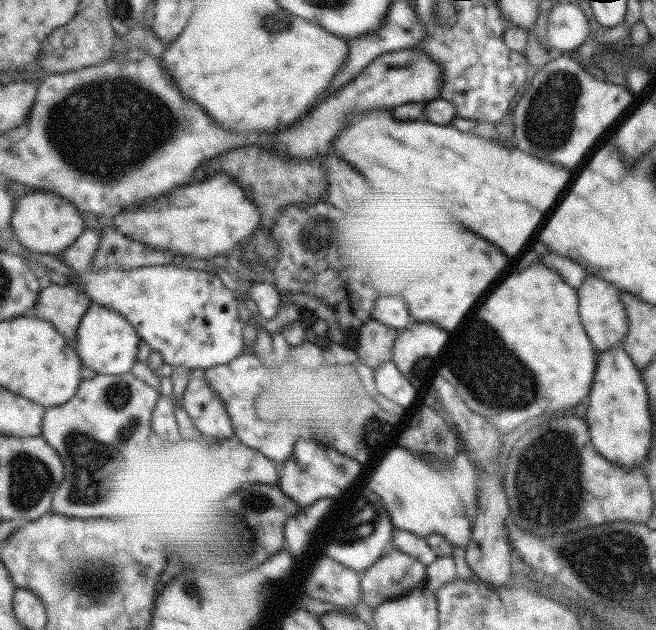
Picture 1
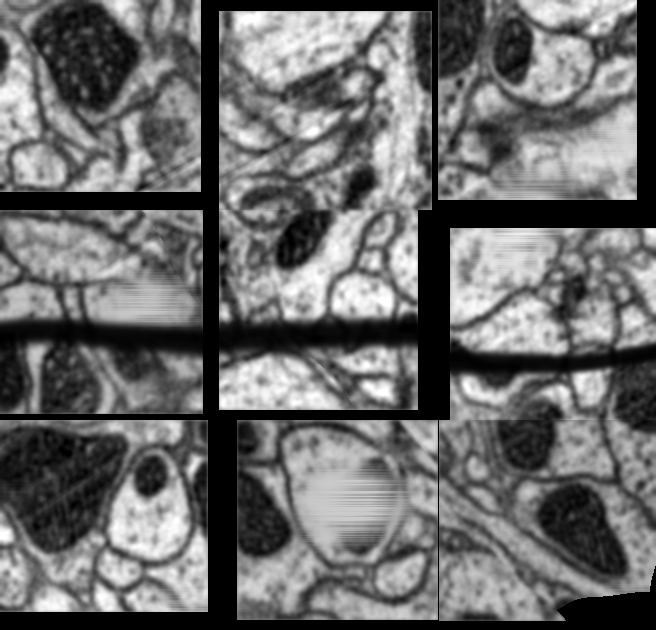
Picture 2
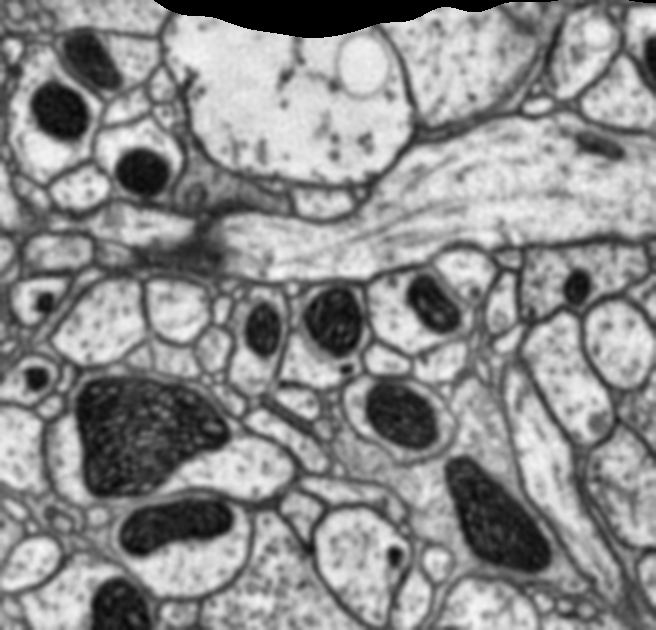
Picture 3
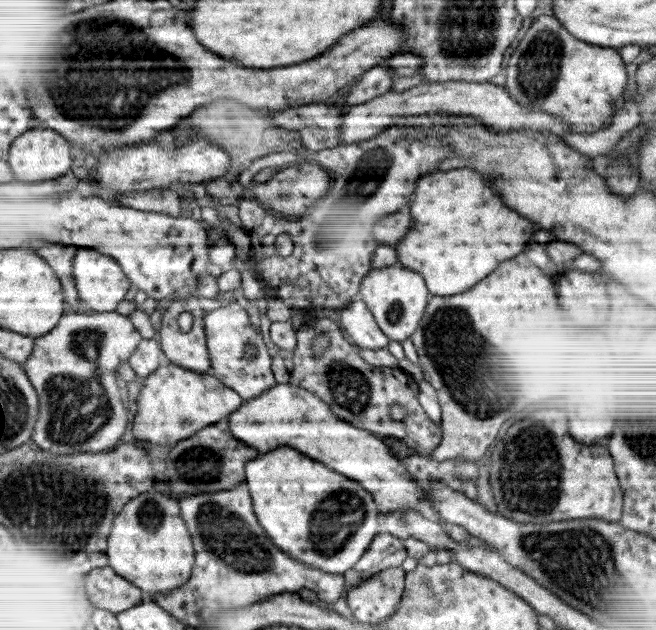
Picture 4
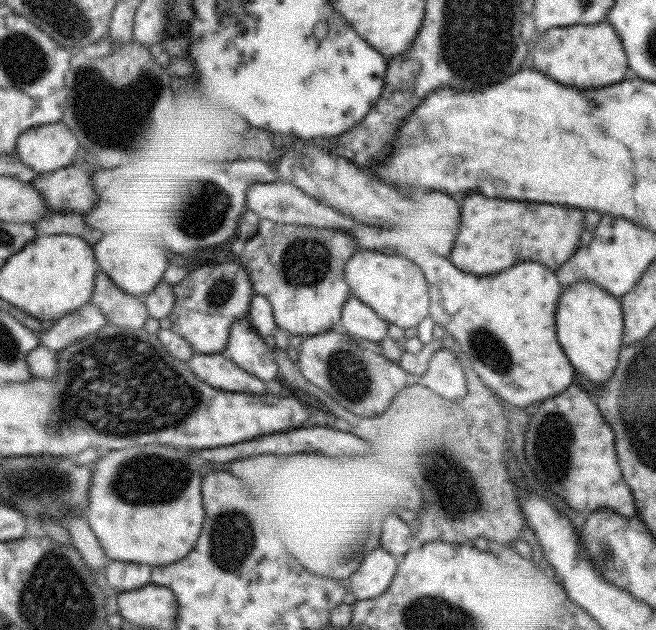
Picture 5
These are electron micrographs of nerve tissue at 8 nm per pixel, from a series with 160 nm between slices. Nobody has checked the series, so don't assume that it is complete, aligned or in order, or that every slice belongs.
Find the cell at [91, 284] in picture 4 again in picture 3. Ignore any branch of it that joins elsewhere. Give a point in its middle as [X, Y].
[179, 310]

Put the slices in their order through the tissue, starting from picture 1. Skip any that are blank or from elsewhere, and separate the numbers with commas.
1, 4, 2, 5, 3

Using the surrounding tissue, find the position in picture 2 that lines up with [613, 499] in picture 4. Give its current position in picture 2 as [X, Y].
[602, 459]

